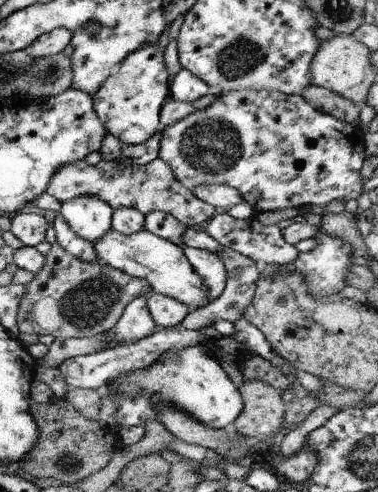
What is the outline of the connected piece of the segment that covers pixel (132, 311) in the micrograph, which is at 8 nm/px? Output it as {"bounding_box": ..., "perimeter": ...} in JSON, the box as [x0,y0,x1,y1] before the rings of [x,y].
{"bounding_box":[108,295,156,345],"perimeter":[[[140,295],[132,299],[126,305],[114,328],[108,331],[115,345],[139,341],[155,331],[156,325],[150,318],[146,306],[147,297],[148,295]]]}

